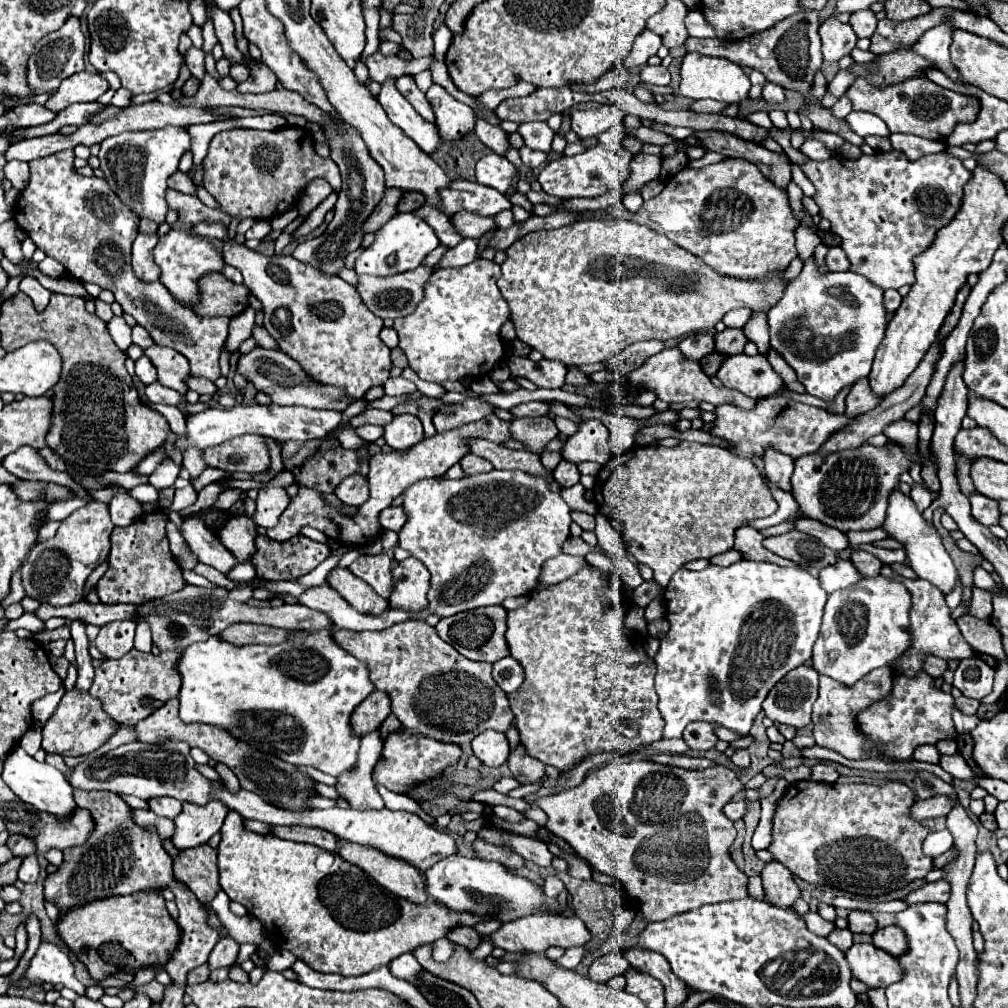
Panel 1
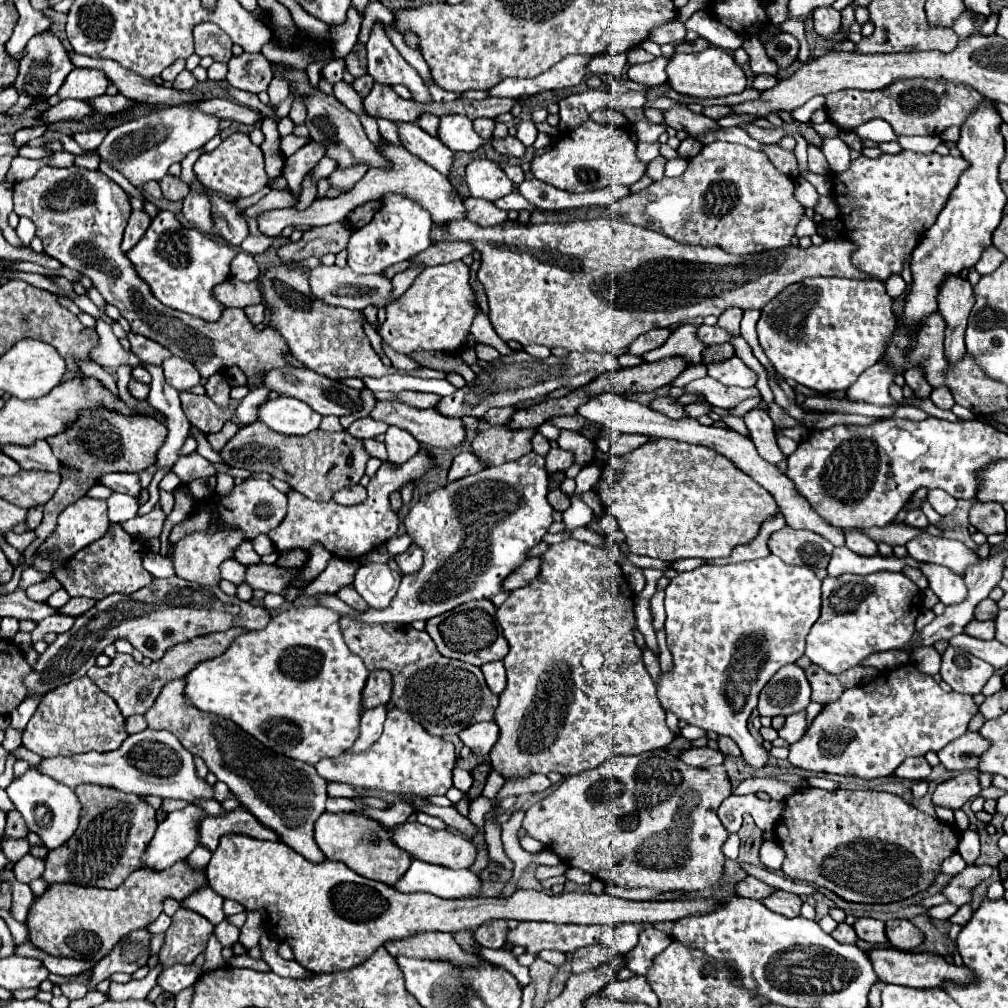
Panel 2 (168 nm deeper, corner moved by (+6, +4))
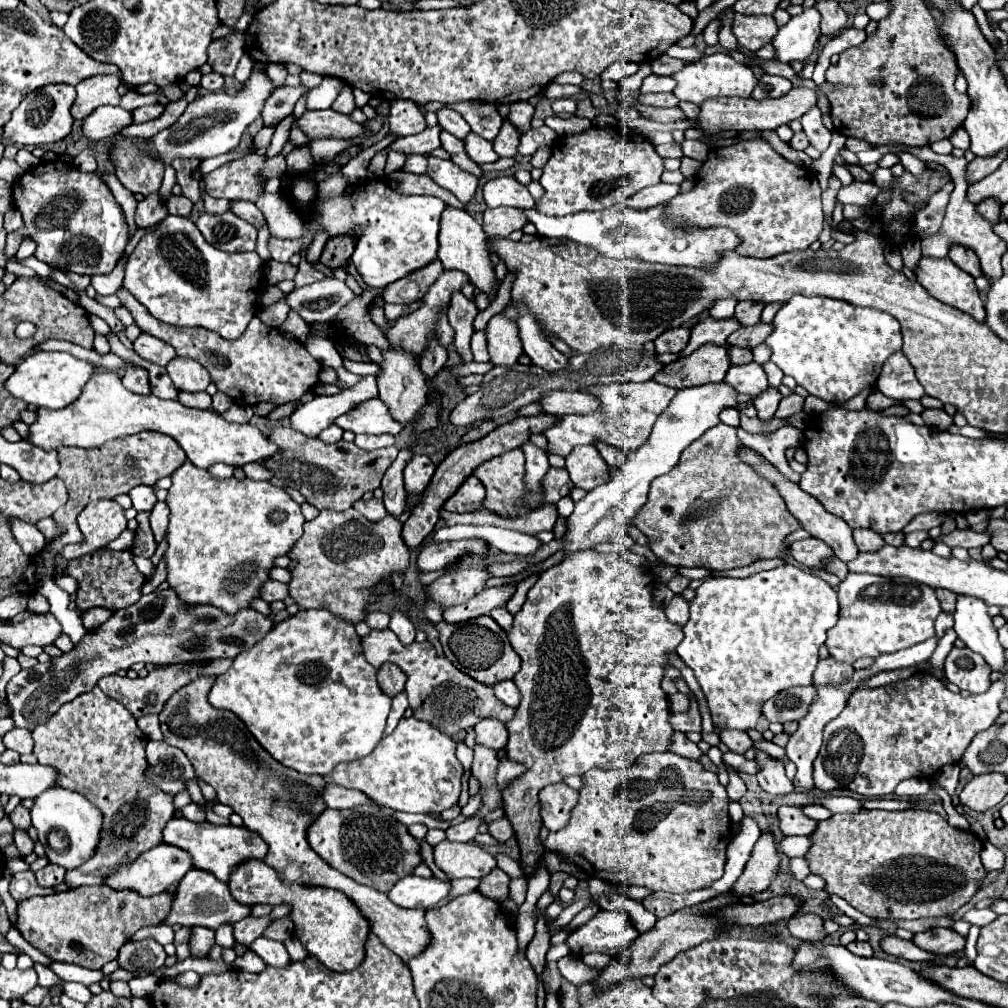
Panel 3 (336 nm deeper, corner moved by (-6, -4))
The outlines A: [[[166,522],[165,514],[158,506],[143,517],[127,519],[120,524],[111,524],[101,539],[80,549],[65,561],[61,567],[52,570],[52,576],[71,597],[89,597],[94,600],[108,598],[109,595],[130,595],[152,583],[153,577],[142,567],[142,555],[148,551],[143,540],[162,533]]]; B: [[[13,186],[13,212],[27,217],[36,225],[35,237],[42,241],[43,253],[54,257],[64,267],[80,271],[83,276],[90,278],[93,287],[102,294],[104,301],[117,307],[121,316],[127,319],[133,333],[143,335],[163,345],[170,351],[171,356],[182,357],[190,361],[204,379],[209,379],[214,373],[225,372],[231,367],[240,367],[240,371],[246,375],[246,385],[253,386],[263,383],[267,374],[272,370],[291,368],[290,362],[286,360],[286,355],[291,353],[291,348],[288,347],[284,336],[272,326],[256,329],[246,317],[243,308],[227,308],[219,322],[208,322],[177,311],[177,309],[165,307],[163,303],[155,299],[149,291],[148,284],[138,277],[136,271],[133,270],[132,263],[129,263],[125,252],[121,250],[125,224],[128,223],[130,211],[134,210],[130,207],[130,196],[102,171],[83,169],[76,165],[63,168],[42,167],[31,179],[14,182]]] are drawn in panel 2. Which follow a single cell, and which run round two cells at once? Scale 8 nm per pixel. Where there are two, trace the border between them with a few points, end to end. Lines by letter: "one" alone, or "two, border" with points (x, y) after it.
A: two, border (120, 524), (125, 532), (142, 540)
B: one

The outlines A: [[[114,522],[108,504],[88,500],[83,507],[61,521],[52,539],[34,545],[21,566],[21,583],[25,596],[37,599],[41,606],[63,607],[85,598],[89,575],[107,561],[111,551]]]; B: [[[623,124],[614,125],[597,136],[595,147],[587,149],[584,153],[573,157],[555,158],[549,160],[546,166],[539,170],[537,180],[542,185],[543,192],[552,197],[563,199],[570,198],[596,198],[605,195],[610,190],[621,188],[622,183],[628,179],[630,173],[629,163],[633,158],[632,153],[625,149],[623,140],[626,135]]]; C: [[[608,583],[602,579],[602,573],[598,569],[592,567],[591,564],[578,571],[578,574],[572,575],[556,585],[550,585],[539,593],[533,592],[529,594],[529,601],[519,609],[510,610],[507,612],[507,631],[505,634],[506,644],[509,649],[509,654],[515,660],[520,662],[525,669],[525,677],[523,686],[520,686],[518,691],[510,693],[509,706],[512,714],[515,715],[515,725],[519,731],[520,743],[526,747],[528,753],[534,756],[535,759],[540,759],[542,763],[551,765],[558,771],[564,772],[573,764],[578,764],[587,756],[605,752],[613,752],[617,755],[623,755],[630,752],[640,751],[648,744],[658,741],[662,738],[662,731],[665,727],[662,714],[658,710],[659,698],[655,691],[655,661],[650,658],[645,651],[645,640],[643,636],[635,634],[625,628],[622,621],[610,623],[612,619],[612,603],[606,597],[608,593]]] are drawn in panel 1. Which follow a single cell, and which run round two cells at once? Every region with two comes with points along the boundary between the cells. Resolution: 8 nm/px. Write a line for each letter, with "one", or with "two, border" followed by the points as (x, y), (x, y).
A: one
B: one
C: one

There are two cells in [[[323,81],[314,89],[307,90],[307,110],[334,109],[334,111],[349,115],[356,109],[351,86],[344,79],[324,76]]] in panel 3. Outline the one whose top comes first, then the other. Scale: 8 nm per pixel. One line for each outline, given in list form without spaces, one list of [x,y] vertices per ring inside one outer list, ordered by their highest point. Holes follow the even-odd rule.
[[[324,76],[323,81],[314,89],[307,90],[307,101],[305,107],[307,110],[321,110],[332,108],[342,87],[347,87],[344,79]]]
[[[342,87],[342,91],[338,94],[336,101],[332,104],[334,111],[349,115],[356,109],[356,103],[354,102],[354,95],[352,94],[353,87]]]

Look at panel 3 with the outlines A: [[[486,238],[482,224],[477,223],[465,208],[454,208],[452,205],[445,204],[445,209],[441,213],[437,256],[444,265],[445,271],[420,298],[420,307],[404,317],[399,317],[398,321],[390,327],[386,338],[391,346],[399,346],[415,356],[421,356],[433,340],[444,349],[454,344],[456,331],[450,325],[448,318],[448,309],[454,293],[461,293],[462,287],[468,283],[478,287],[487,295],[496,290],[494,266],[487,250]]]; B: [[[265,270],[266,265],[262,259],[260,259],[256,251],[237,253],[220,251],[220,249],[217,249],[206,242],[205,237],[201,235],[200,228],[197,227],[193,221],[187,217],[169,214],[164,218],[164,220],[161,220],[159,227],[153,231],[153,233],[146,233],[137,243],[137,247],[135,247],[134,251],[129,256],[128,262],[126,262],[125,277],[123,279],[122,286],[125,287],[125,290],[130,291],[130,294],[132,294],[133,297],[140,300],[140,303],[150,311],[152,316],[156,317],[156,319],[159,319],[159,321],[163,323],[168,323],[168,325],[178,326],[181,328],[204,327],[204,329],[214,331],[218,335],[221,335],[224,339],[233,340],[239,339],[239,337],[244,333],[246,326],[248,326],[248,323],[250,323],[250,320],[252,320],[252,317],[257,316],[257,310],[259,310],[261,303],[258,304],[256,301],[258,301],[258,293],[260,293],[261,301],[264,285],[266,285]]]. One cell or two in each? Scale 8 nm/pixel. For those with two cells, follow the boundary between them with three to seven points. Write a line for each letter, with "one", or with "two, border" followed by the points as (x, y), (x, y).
A: two, border (445, 270), (461, 270), (471, 282)
B: one

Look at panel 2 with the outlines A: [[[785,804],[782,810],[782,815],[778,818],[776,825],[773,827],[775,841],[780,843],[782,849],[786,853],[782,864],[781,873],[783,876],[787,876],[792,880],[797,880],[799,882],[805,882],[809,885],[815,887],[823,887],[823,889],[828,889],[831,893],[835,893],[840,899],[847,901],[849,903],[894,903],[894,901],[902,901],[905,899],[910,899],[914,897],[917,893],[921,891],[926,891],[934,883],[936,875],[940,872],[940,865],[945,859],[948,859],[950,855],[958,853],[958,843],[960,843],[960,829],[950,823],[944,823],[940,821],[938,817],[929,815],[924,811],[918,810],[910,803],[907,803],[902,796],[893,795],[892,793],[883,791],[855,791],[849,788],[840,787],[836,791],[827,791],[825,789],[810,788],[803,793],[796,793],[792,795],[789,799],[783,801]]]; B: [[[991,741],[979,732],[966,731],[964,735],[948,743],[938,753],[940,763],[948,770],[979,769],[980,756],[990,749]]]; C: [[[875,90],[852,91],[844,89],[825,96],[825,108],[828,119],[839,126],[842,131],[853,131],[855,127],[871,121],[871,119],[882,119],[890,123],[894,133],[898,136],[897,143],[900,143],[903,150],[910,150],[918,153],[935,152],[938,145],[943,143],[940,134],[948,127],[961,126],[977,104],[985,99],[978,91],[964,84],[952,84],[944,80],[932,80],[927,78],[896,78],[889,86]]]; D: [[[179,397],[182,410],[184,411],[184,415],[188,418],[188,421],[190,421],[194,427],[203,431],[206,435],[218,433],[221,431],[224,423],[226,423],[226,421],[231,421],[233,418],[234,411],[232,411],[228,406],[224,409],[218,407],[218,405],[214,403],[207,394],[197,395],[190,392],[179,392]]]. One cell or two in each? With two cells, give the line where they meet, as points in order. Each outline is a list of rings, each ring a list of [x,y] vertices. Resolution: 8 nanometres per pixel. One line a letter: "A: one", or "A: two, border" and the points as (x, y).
A: one
B: one
C: two, border (898, 136), (928, 134), (938, 136)
D: one

